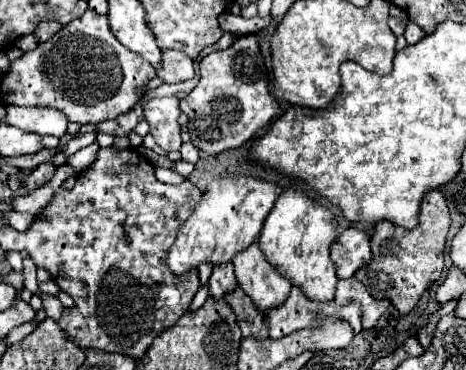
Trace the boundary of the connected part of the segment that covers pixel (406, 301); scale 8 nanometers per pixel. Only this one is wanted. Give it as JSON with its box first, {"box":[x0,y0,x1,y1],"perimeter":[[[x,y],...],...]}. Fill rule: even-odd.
{"box":[353,190,449,314],"perimeter":[[[439,190],[425,194],[419,208],[419,226],[413,230],[397,228],[391,222],[379,222],[371,236],[373,258],[357,270],[353,278],[365,284],[367,292],[377,300],[389,300],[401,314],[409,314],[421,294],[441,278],[445,236],[449,230],[449,207]]]}

